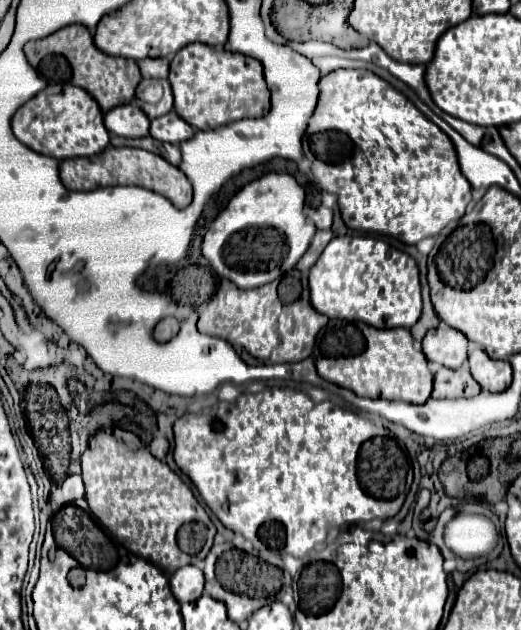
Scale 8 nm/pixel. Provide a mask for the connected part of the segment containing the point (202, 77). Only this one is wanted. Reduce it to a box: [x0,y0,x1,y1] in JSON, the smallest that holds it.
[169,43,271,129]

